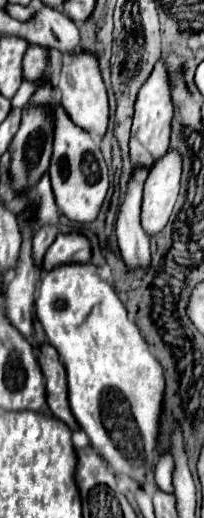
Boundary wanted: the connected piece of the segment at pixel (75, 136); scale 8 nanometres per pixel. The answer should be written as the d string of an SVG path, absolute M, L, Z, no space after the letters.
M42 86L30 102L44 104L54 108L56 114L56 136L54 136L54 154L52 154L52 164L50 164L50 178L52 178L52 190L56 196L56 204L62 210L62 214L78 224L90 224L98 218L100 208L104 204L104 198L110 188L110 174L108 166L102 158L102 152L94 138L86 132L80 130L78 126L72 124L72 120L64 114L62 106L54 102L52 98L52 88Z

